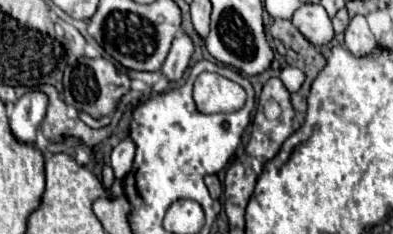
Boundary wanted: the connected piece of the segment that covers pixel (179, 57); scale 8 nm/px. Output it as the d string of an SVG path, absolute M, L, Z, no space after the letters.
M179 32L175 36L175 40L173 40L173 46L171 46L169 54L167 54L167 60L165 60L163 68L161 68L161 72L171 82L181 80L183 78L183 72L189 66L189 60L191 60L193 52L195 52L195 44L193 44L191 36L187 32Z

